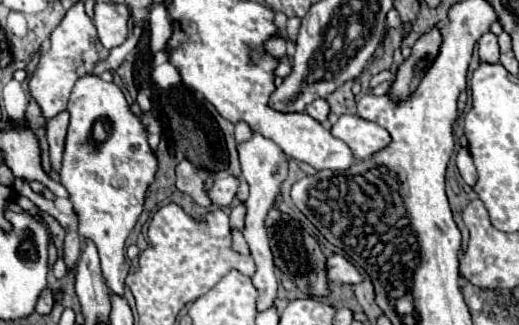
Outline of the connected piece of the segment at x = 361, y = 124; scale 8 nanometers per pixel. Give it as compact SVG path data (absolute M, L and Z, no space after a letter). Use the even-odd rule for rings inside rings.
M353 114L339 116L331 126L331 134L343 140L357 160L365 160L389 144L389 132L385 128Z

